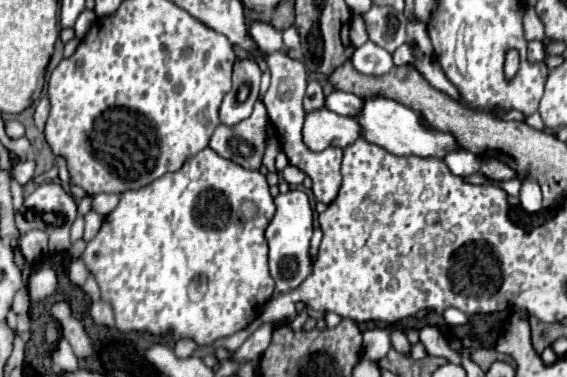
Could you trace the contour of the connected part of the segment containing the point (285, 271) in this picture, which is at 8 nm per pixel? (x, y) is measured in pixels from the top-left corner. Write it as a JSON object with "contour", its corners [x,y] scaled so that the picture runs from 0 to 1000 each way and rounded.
{"contour":[[[510,504],[506,515],[485,520],[485,546],[489,562],[467,610],[467,631],[474,642],[474,716],[485,737],[481,785],[492,785],[520,769],[549,727],[549,695],[541,668],[552,621],[552,557],[545,546],[541,515],[531,504]]]}

